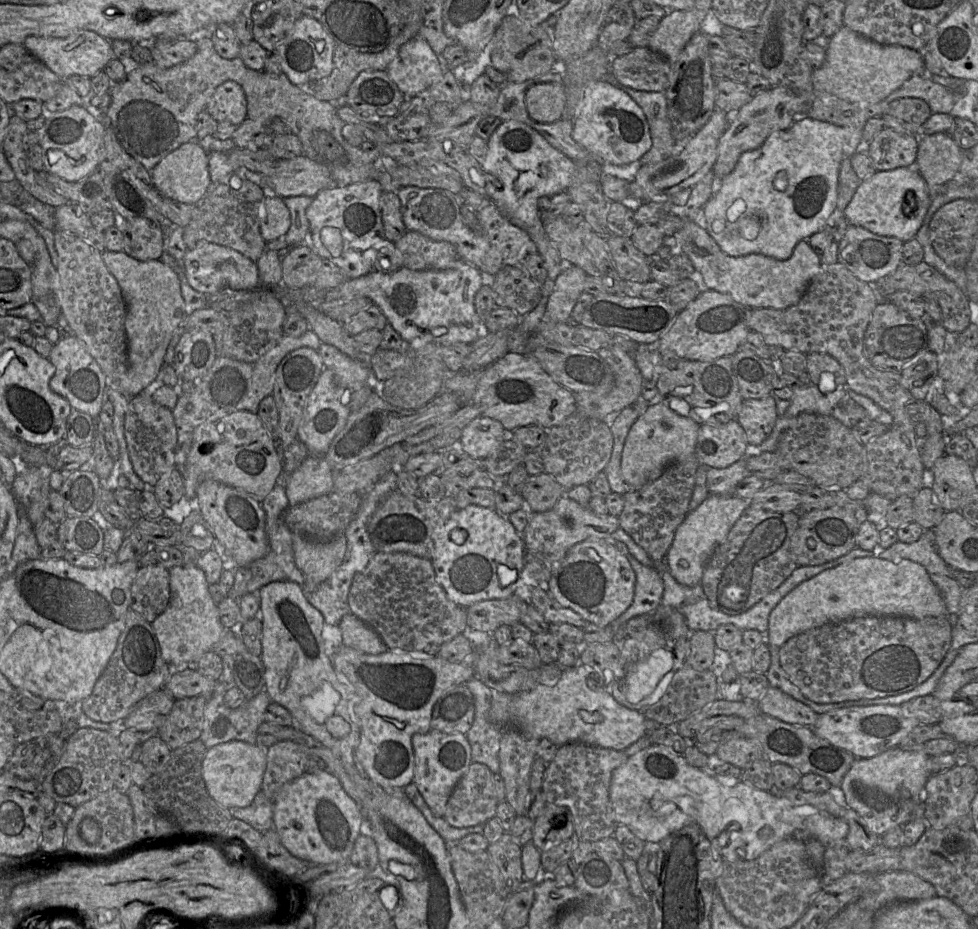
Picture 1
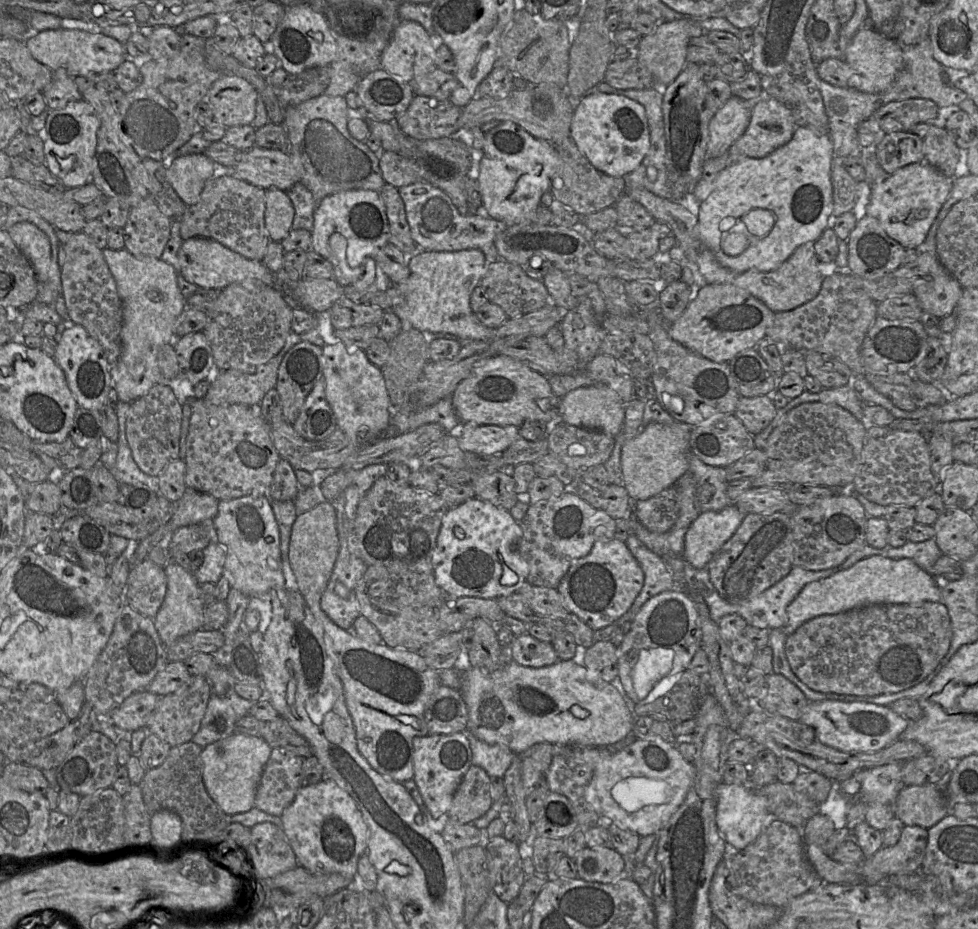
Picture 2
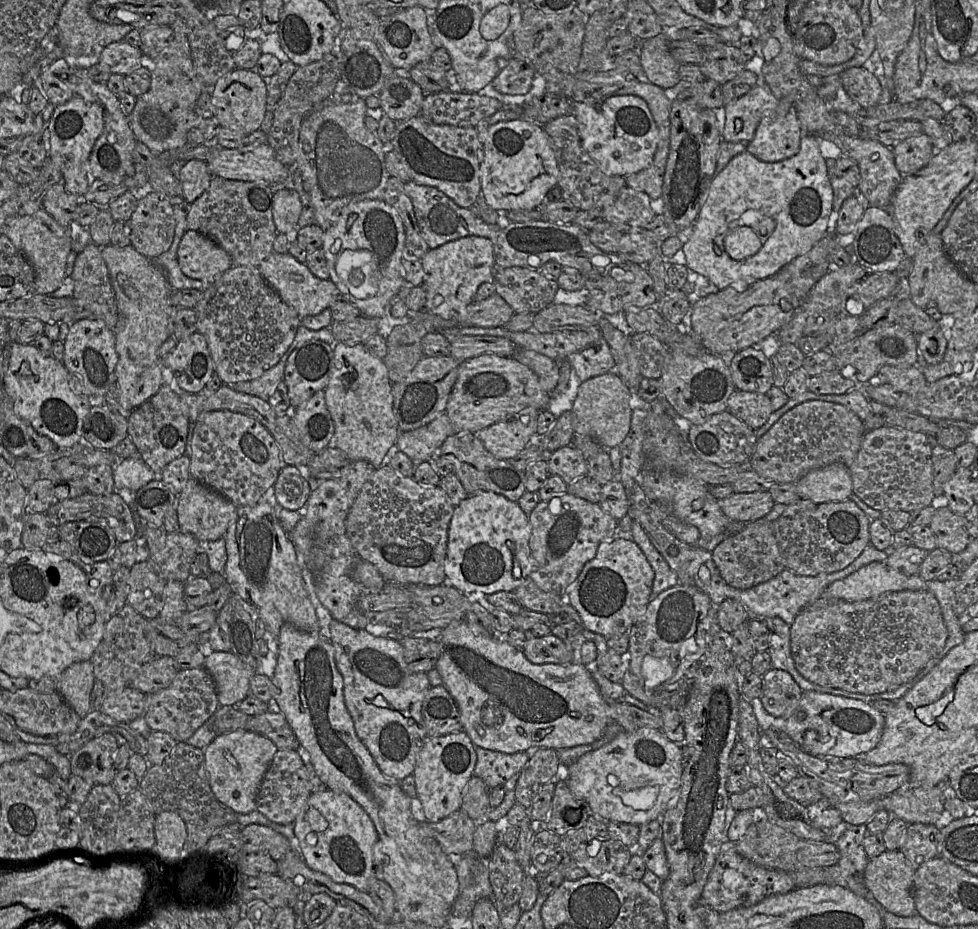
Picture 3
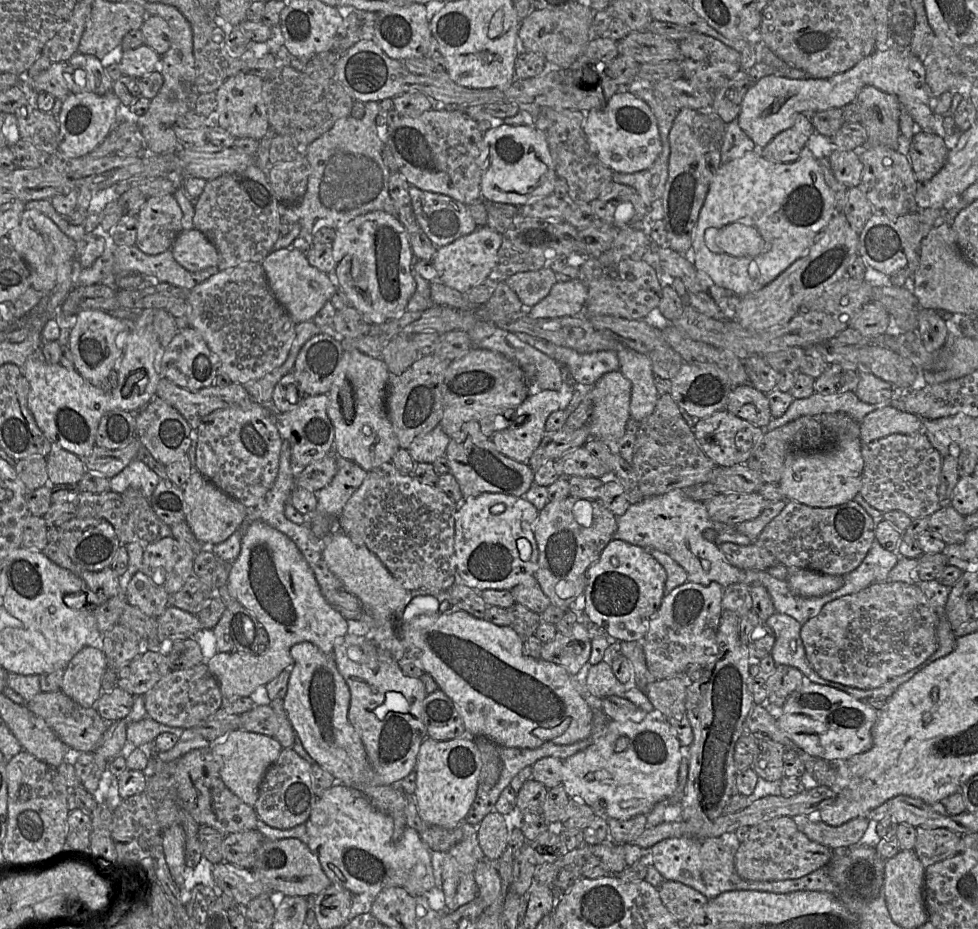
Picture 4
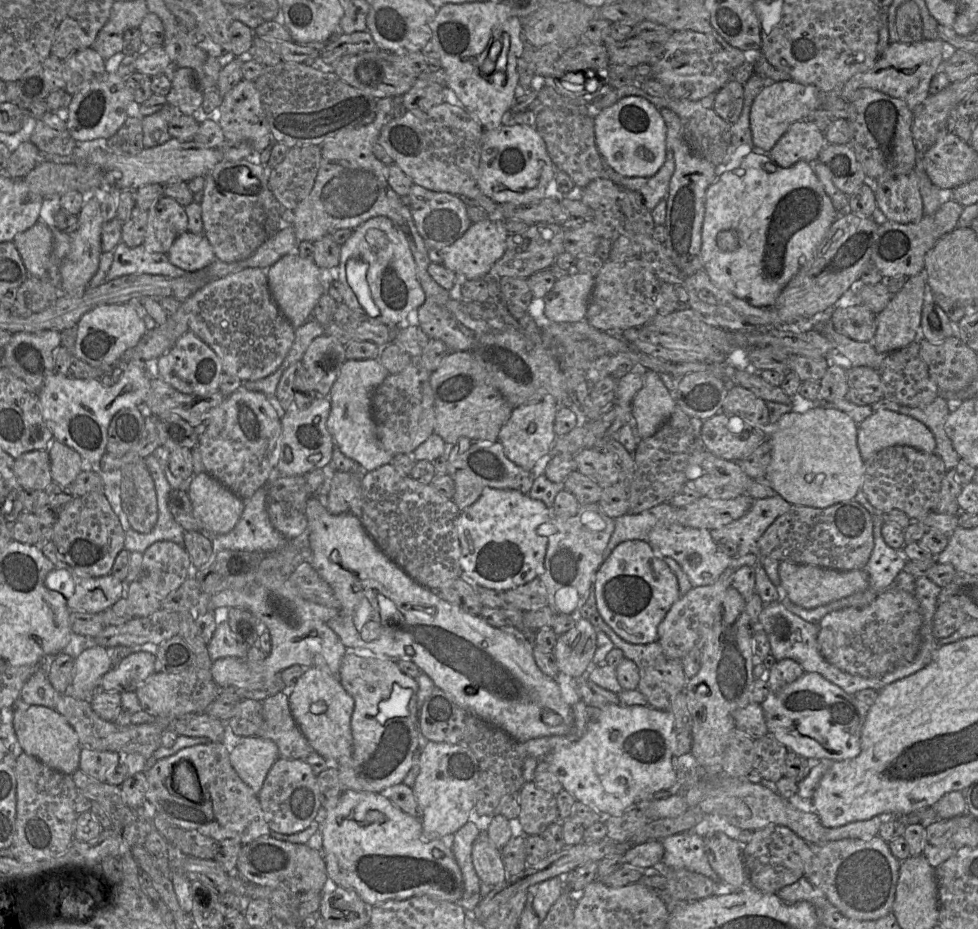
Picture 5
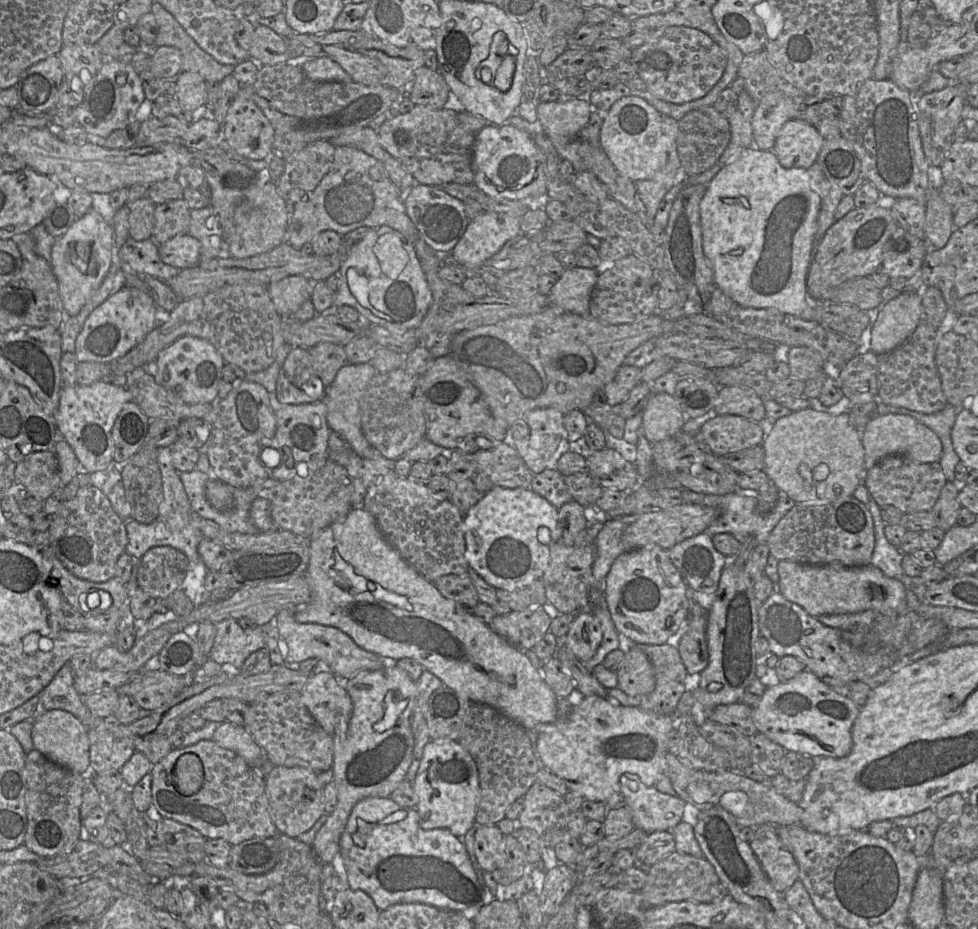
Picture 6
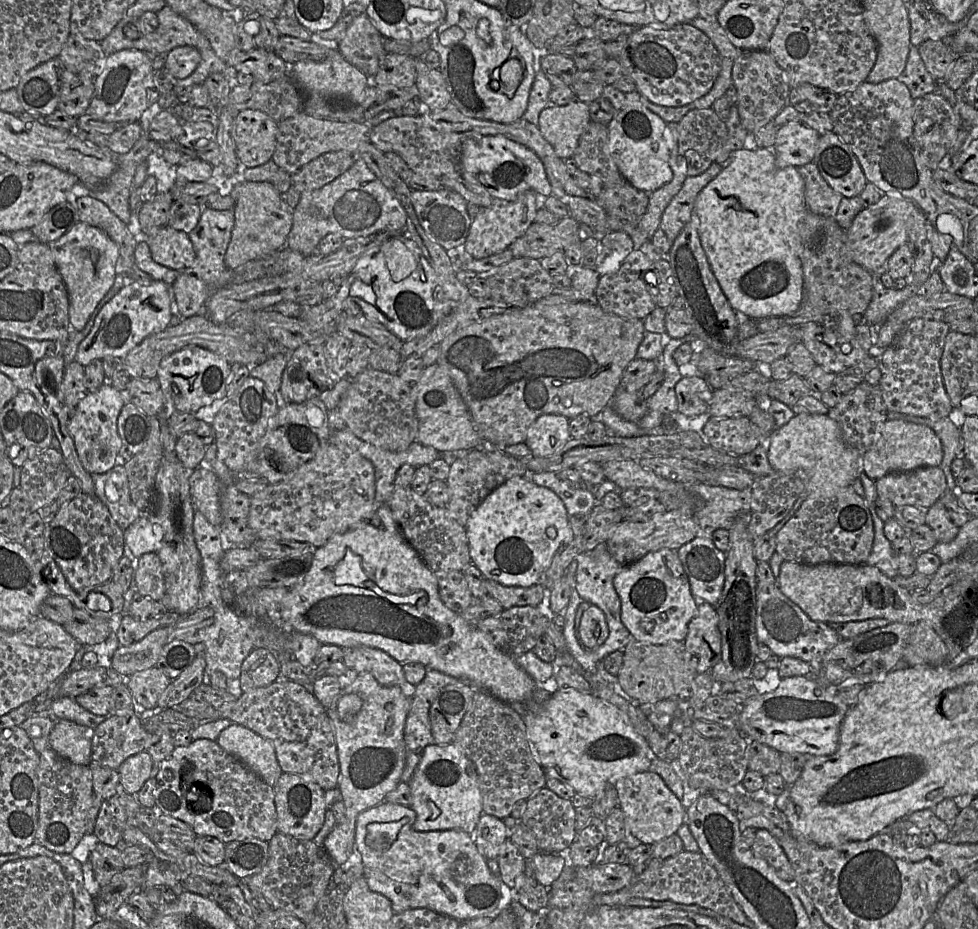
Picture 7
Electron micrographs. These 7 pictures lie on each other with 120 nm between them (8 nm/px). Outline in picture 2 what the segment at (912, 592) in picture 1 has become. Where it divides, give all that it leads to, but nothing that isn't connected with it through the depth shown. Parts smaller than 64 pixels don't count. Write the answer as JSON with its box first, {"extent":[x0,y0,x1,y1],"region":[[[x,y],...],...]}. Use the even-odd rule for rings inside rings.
{"extent":[786,556,942,635],"region":[[[885,556],[866,557],[848,569],[807,584],[788,605],[786,635],[795,632],[805,622],[822,615],[834,615],[875,604],[918,605],[942,603],[941,590],[933,577],[912,559],[891,559]]]}

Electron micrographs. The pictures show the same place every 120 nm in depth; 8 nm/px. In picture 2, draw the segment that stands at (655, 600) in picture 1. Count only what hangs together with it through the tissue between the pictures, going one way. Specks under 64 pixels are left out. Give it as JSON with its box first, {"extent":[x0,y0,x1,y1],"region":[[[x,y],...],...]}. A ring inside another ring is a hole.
{"extent":[594,534,675,643],"region":[[[629,534],[625,543],[644,572],[643,588],[630,609],[616,622],[594,631],[594,643],[610,641],[618,627],[627,621],[632,622],[641,607],[650,598],[665,591],[675,590],[673,576],[660,556],[648,549],[634,534]]]}

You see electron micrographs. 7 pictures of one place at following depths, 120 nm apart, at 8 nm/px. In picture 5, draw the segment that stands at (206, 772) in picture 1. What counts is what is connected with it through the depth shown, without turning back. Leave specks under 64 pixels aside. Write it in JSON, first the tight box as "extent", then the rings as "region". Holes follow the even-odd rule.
{"extent":[228,736,280,795],"region":[[[259,736],[233,738],[228,743],[232,767],[258,795],[270,768],[280,757],[277,745]]]}

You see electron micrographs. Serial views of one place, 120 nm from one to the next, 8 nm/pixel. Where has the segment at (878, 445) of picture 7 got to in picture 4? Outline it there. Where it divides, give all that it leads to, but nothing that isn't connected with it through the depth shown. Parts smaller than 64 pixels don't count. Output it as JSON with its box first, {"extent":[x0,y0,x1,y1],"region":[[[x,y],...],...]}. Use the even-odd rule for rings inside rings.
{"extent":[860,406,923,444],"region":[[[885,406],[867,414],[860,423],[861,444],[890,434],[914,434],[923,432],[922,420],[911,413]]]}

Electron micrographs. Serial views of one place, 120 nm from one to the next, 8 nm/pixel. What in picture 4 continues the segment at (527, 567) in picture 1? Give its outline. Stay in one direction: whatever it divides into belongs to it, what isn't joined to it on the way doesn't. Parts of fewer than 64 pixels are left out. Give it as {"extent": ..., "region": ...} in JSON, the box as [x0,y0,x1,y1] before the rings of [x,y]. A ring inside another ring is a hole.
{"extent":[534,498,618,609],"region":[[[567,498],[550,501],[541,511],[535,527],[539,565],[534,574],[551,604],[563,609],[583,596],[587,569],[597,562],[617,530],[618,518],[600,500]]]}

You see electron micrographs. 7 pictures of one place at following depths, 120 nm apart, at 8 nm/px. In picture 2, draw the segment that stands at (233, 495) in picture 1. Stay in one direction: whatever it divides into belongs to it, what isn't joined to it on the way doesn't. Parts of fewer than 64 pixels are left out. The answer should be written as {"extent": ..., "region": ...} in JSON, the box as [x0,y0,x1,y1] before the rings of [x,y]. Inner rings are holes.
{"extent":[212,496,286,597],"region":[[[267,496],[219,501],[212,526],[216,542],[225,549],[224,568],[234,577],[234,588],[249,597],[266,596],[271,590],[286,589],[280,533]]]}

